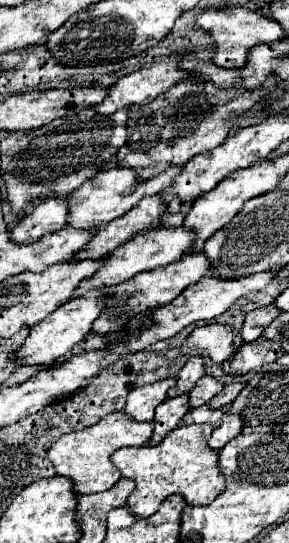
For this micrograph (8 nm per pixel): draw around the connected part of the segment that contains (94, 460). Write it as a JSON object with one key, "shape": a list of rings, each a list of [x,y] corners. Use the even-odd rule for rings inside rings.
{"shape":[[[119,410],[105,416],[95,426],[61,436],[51,446],[49,460],[53,462],[59,476],[67,476],[73,480],[73,488],[79,496],[103,492],[113,484],[117,484],[117,480],[121,478],[121,472],[111,462],[111,454],[123,446],[145,446],[151,440],[151,434],[153,434],[153,422],[137,422],[123,410]]]}

